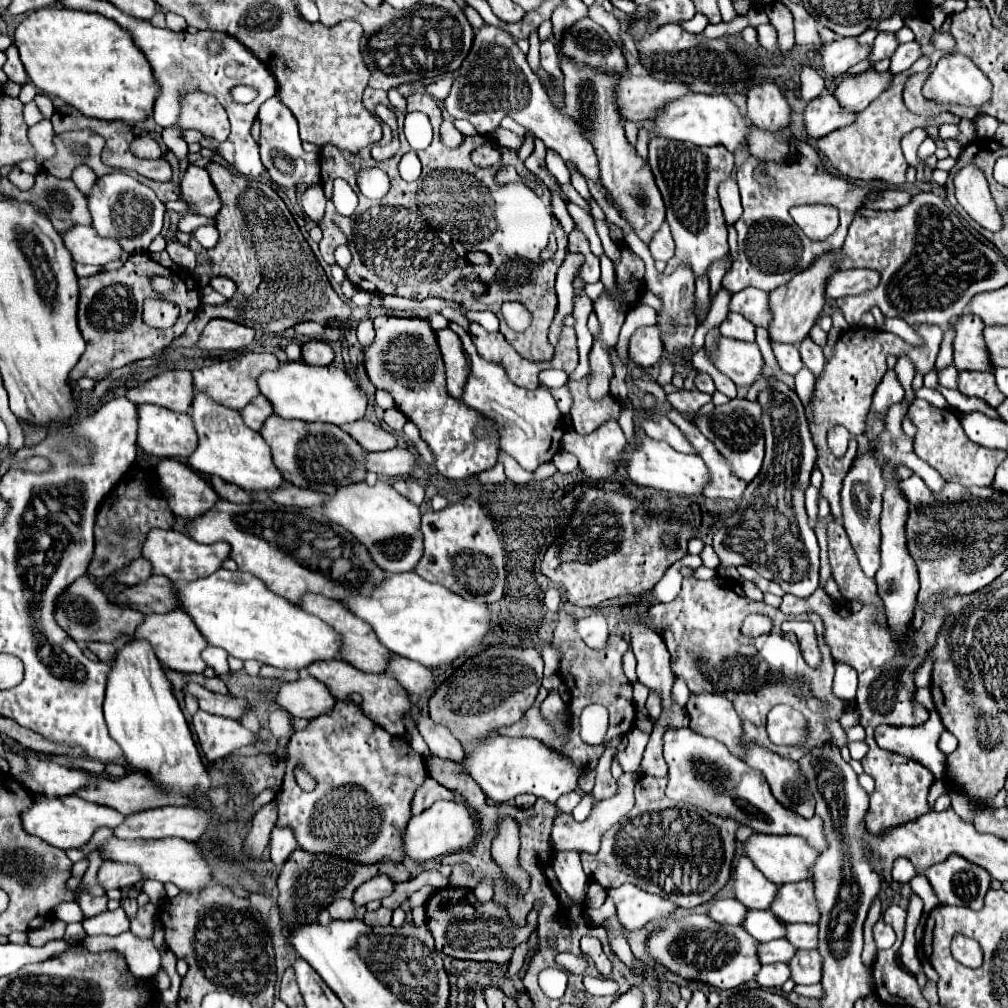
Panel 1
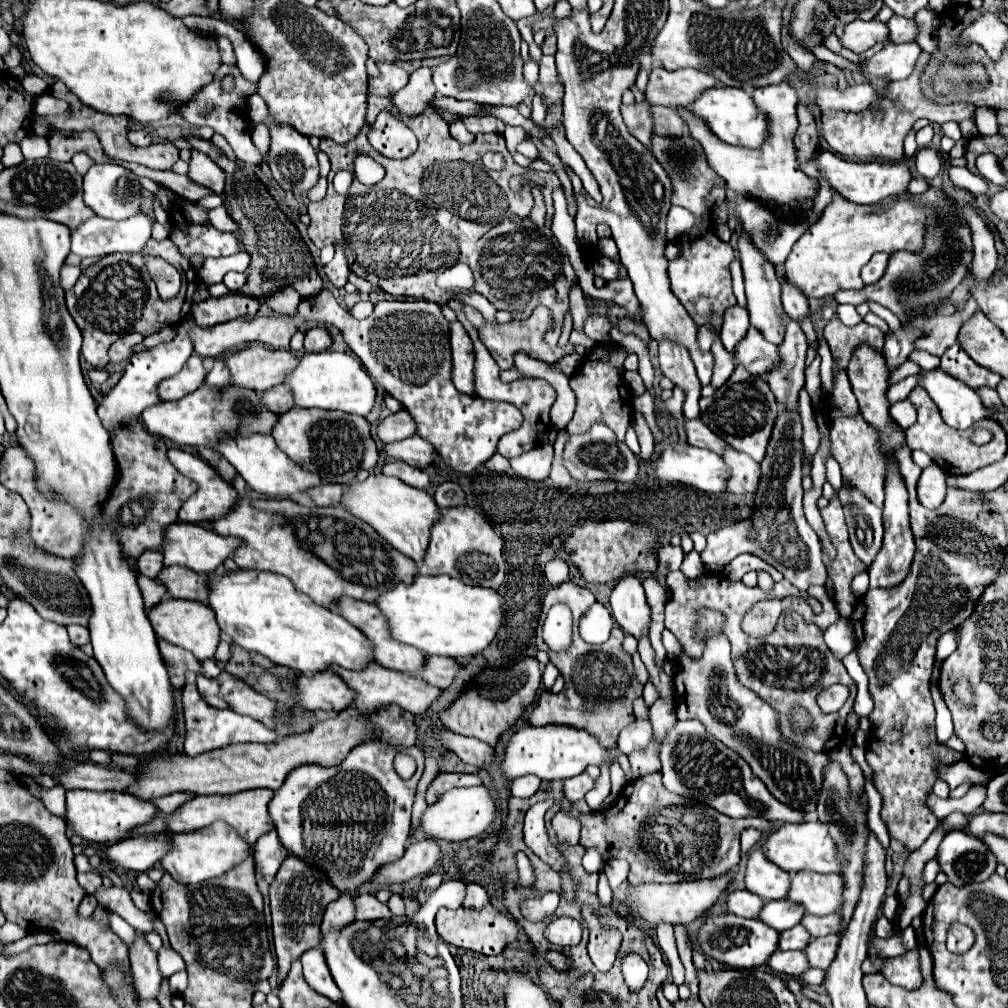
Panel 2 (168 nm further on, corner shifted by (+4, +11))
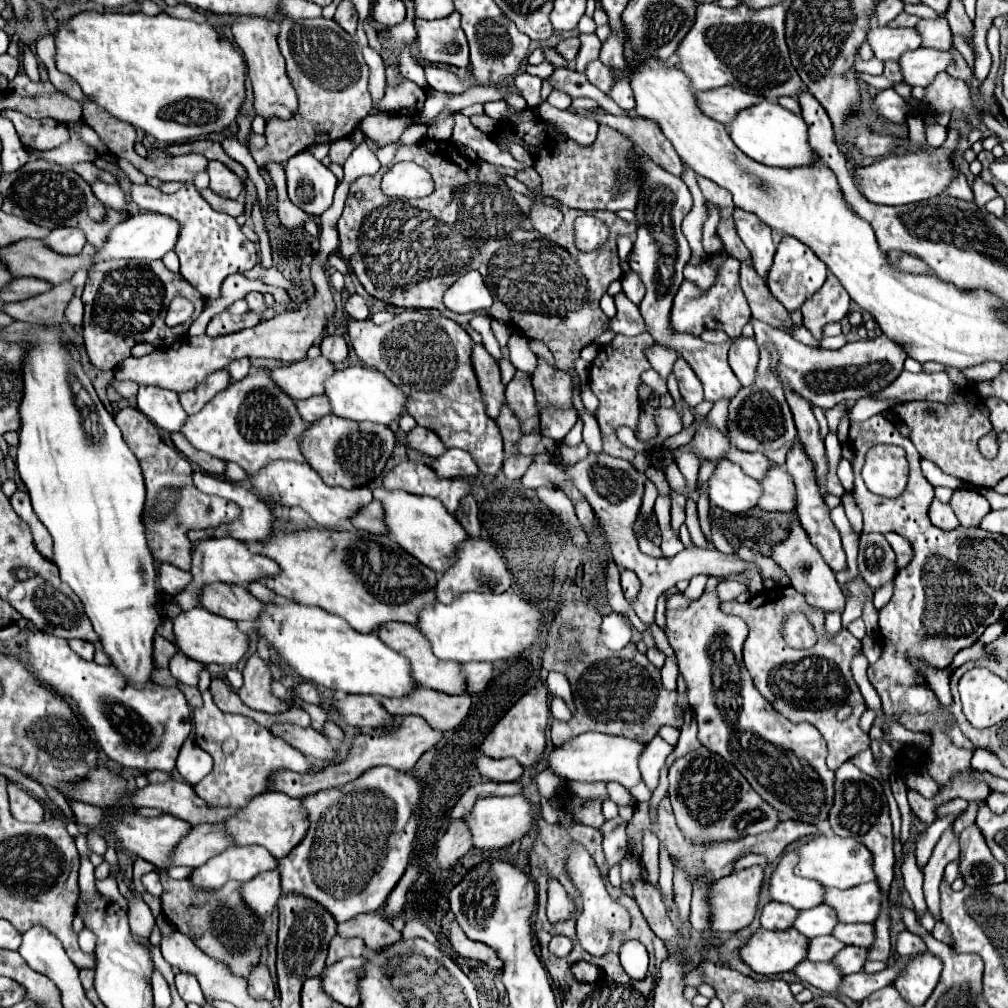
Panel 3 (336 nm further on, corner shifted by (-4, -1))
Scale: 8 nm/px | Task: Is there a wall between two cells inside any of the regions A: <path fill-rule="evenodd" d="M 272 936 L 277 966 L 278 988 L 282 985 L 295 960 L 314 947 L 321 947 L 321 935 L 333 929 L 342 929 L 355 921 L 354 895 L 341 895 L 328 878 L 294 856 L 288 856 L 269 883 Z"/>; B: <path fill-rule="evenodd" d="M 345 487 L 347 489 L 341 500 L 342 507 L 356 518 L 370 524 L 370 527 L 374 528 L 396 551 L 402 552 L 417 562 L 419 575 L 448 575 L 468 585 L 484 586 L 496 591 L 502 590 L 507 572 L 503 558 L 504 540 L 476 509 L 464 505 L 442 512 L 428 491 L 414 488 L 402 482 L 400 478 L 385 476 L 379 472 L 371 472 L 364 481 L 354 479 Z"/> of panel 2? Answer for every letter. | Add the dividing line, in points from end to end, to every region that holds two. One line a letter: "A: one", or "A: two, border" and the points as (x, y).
A: two, border (341, 895), (325, 908), (320, 922), (320, 931), (322, 933)
B: two, border (442, 512), (430, 530), (428, 544), (420, 565)

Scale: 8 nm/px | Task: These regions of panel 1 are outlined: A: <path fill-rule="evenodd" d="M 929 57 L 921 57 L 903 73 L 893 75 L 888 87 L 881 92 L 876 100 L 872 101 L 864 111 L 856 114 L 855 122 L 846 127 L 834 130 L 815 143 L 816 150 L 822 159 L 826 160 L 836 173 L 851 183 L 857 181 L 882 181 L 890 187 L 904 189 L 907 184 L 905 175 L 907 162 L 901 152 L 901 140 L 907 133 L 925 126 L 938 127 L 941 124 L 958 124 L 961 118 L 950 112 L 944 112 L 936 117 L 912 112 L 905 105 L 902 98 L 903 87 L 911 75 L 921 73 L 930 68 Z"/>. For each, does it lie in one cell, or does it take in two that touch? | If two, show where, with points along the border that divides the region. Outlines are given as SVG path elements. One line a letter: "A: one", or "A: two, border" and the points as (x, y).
A: one

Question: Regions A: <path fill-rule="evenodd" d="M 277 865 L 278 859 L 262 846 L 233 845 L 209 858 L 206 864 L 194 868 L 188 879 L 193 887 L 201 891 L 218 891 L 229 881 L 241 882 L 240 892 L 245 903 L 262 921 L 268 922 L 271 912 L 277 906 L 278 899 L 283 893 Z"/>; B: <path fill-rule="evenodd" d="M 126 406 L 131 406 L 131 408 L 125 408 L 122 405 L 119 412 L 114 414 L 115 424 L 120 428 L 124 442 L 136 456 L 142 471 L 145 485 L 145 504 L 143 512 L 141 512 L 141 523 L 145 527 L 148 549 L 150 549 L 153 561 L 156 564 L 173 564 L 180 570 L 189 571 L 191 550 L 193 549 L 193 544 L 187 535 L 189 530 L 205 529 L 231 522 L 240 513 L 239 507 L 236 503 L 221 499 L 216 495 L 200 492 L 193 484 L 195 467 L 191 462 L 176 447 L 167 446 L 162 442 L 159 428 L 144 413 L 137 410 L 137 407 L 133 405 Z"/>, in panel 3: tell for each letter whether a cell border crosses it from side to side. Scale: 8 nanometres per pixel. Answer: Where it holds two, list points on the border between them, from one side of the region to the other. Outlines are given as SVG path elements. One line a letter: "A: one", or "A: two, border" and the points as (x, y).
A: two, border (276, 867), (260, 871), (247, 882), (241, 883)
B: one

